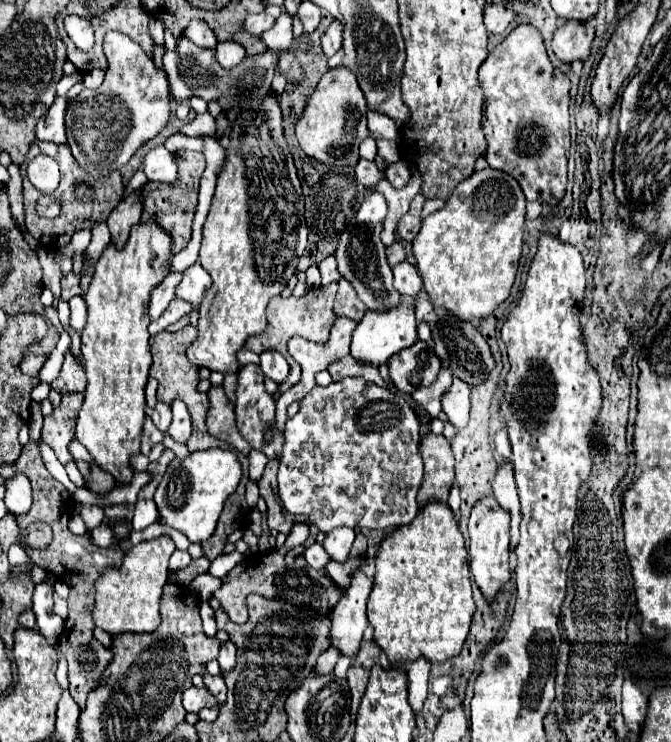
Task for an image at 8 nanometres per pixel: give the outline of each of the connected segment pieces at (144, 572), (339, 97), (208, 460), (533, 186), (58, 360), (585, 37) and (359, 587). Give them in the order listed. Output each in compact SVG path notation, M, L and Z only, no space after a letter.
M159 536L149 542L139 542L125 552L123 564L119 570L107 568L107 572L97 580L97 596L93 608L93 622L97 628L109 634L125 634L125 632L151 632L157 630L159 616L159 600L163 594L163 586L169 578L169 558L175 552L175 544L169 536Z
M345 66L329 70L321 78L321 82L317 84L313 96L309 98L309 102L305 106L303 116L297 122L297 140L299 140L301 150L309 158L313 158L317 162L323 162L327 166L355 166L355 162L359 160L359 144L369 136L365 114L367 114L367 104L365 104L365 98L363 98L363 92L361 92L359 84L357 84L355 74L351 70L347 70Z
M209 448L193 452L189 458L175 458L155 492L155 504L159 510L159 522L167 524L187 536L189 530L215 530L217 518L223 510L223 502L235 492L241 480L241 466L231 450Z
M529 24L517 26L487 56L479 68L479 82L485 94L487 164L511 174L527 200L557 206L567 188L569 78L549 62L541 32Z
M61 332L59 342L55 344L53 352L49 354L45 366L41 368L41 374L39 374L39 380L41 380L41 382L53 382L53 378L59 374L59 370L61 370L61 366L63 366L65 352L69 350L69 344L71 344L71 336L69 336L67 332Z
M565 22L553 34L553 52L561 62L587 60L591 54L591 44L595 38L595 28L589 22Z
M357 570L351 576L349 590L331 612L331 646L337 648L341 654L349 656L351 660L357 656L363 632L369 626L367 598L371 594L371 586L373 580L367 578L363 570Z

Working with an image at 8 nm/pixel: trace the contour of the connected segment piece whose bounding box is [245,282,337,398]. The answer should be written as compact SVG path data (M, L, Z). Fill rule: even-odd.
M329 284L329 286L323 286L323 288L313 288L309 290L303 297L290 296L289 298L283 298L281 295L271 298L269 306L267 306L267 320L269 320L269 326L265 330L265 334L259 334L259 336L253 336L247 340L245 348L247 350L253 350L253 352L265 352L265 350L275 350L279 352L281 356L285 356L285 360L289 362L291 366L291 372L287 376L287 380L281 384L279 392L275 392L273 396L279 398L287 388L291 388L293 384L299 382L299 376L301 376L301 366L289 356L287 352L287 340L291 336L301 336L305 340L311 340L311 342L321 342L325 344L329 340L329 330L333 326L333 320L335 320L335 314L333 314L333 300L335 300L335 294L337 294L337 284Z

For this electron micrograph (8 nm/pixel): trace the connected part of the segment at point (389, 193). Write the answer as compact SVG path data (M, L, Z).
M409 166L411 178L405 188L395 190L387 178L384 176L381 182L377 184L377 190L387 198L388 212L383 223L383 232L381 232L381 242L385 246L391 246L395 242L395 226L398 221L409 211L411 198L415 198L421 192L421 178L417 178L417 170Z

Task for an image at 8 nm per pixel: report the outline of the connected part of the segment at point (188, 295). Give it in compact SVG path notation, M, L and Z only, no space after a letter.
M195 262L183 272L183 280L179 282L179 286L175 290L175 296L189 300L193 304L193 310L199 310L199 304L203 300L203 292L209 286L211 286L209 274L199 266L199 262Z

